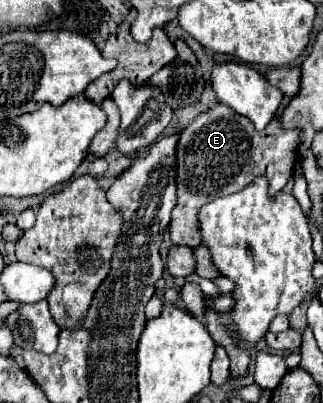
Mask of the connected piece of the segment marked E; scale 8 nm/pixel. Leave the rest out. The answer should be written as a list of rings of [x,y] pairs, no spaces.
[[[216,103],[212,109],[198,115],[186,129],[180,131],[176,149],[178,205],[174,207],[170,221],[172,245],[200,245],[196,215],[198,209],[210,201],[210,195],[222,197],[236,193],[262,173],[268,175],[270,195],[276,195],[294,175],[298,163],[298,141],[300,131],[284,129],[278,117],[274,117],[264,131],[256,131],[246,117],[222,103]]]

